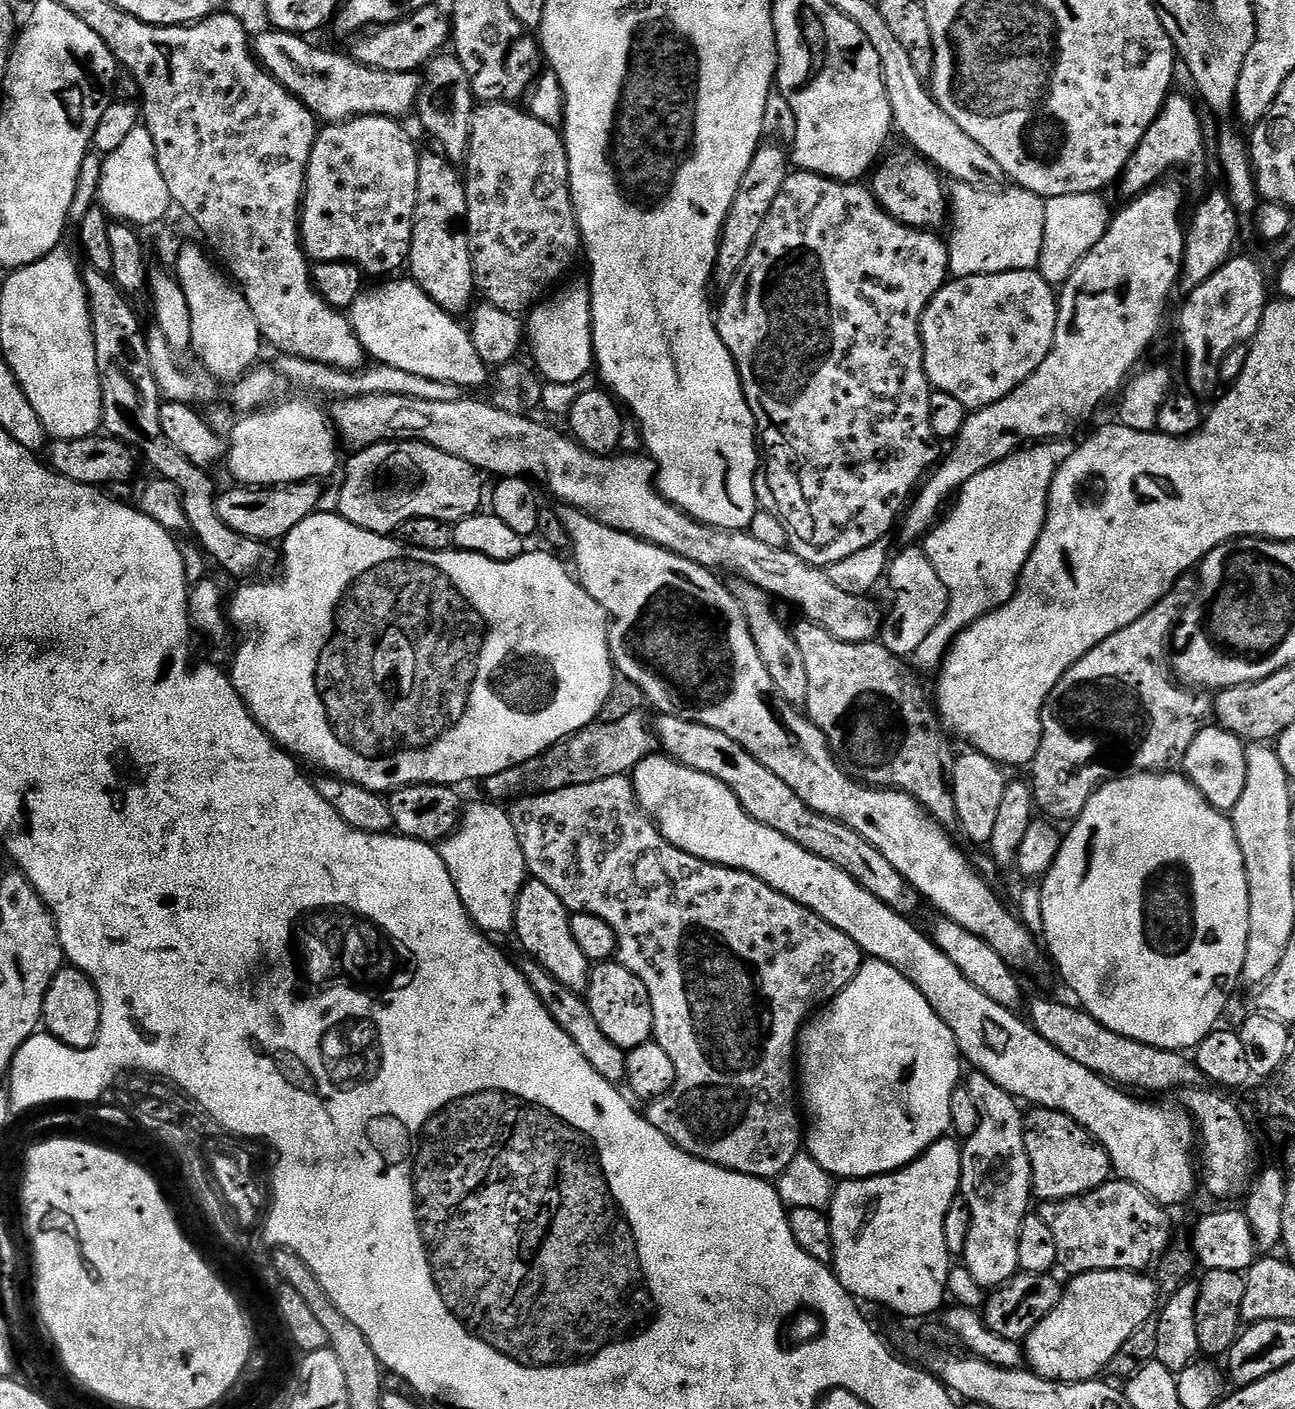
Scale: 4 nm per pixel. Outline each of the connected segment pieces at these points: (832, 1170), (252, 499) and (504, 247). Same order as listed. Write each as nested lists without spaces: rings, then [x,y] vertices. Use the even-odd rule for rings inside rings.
[[[865,959],[858,974],[842,989],[823,1010],[817,1011],[805,1023],[798,1037],[798,1096],[802,1101],[802,1112],[806,1117],[806,1152],[807,1155],[822,1166],[834,1178],[863,1180],[865,1176],[882,1176],[885,1172],[896,1172],[907,1164],[912,1164],[929,1148],[935,1140],[945,1139],[952,1127],[950,1118],[950,1098],[961,1083],[960,1064],[962,1057],[960,1047],[956,1044],[950,1026],[934,1014],[930,1002],[894,966],[881,960]]]
[[[299,480],[279,486],[232,486],[229,492],[219,493],[218,511],[230,530],[238,530],[238,534],[246,534],[246,538],[280,542],[294,526],[321,507],[318,485],[316,480]]]
[[[501,102],[481,103],[475,109],[472,120],[472,136],[469,138],[466,159],[468,172],[466,171],[466,175],[464,176],[464,189],[466,190],[466,210],[468,211],[466,217],[466,225],[468,224],[466,235],[468,237],[468,249],[472,255],[474,278],[476,279],[479,295],[487,303],[498,306],[498,310],[524,314],[533,306],[541,303],[553,291],[552,283],[555,280],[562,279],[571,270],[572,263],[576,260],[576,255],[578,257],[581,255],[582,241],[580,239],[580,227],[576,221],[576,211],[574,210],[574,202],[572,201],[570,182],[568,181],[568,155],[566,154],[563,135],[553,125],[534,118],[531,112],[525,110],[523,107],[520,107],[521,109],[516,107],[520,106],[512,102]]]

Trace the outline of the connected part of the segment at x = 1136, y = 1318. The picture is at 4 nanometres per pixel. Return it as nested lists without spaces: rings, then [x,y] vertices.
[[[1087,1272],[1067,1282],[1058,1306],[1022,1341],[1022,1356],[1036,1375],[1063,1384],[1077,1384],[1097,1379],[1127,1339],[1153,1319],[1158,1293],[1153,1277],[1138,1272]]]

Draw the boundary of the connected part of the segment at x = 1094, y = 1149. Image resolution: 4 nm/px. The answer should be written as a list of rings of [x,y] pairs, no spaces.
[[[1033,1107],[1024,1117],[1024,1141],[1032,1167],[1032,1195],[1037,1201],[1081,1196],[1102,1186],[1113,1175],[1112,1163],[1104,1147],[1064,1112]]]

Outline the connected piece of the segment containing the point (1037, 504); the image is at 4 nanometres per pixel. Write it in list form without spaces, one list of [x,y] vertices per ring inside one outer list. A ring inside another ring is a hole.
[[[1060,438],[1051,442],[1033,443],[1021,448],[1019,452],[1013,452],[1002,462],[982,470],[982,474],[974,474],[974,478],[970,478],[970,482],[966,482],[955,497],[951,505],[952,513],[948,517],[945,515],[924,537],[922,547],[930,558],[930,566],[938,570],[938,578],[942,578],[942,586],[946,586],[948,591],[948,609],[942,622],[938,622],[938,626],[930,630],[926,642],[922,642],[910,658],[917,673],[935,673],[944,663],[944,655],[952,647],[952,641],[960,633],[1012,600],[1016,583],[1020,580],[1020,571],[1026,566],[1042,534],[1042,526],[1048,513],[1048,491],[1054,474],[1062,466],[1062,462],[1066,462],[1073,449],[1071,443],[1064,443],[1068,442]]]

